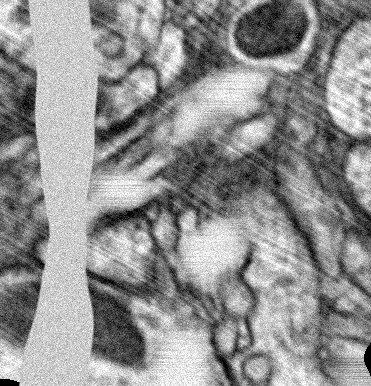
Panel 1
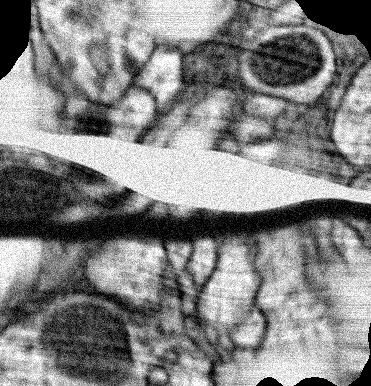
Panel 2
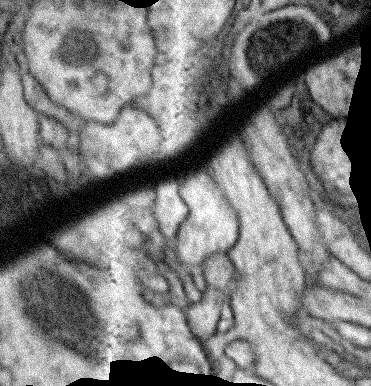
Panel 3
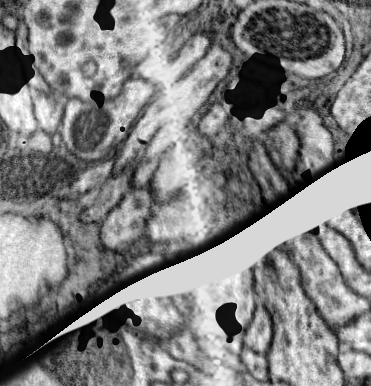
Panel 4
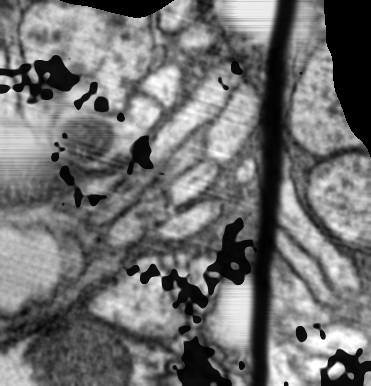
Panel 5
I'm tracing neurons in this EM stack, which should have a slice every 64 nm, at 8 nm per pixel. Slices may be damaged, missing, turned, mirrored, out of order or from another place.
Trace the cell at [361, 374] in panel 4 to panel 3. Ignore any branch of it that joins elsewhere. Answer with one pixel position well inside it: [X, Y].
[361, 336]

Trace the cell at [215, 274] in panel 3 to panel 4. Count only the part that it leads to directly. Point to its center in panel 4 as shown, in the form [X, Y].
[260, 338]

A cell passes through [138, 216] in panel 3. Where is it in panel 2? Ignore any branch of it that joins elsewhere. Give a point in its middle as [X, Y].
[186, 285]

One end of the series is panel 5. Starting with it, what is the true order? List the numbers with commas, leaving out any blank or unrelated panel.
5, 4, 2, 1, 3

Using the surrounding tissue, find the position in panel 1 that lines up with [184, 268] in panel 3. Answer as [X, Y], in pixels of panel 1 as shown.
[203, 291]

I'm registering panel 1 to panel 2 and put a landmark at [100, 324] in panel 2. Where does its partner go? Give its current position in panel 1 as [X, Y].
[98, 304]

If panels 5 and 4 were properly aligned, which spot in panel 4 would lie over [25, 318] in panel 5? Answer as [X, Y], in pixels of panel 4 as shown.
[37, 315]

